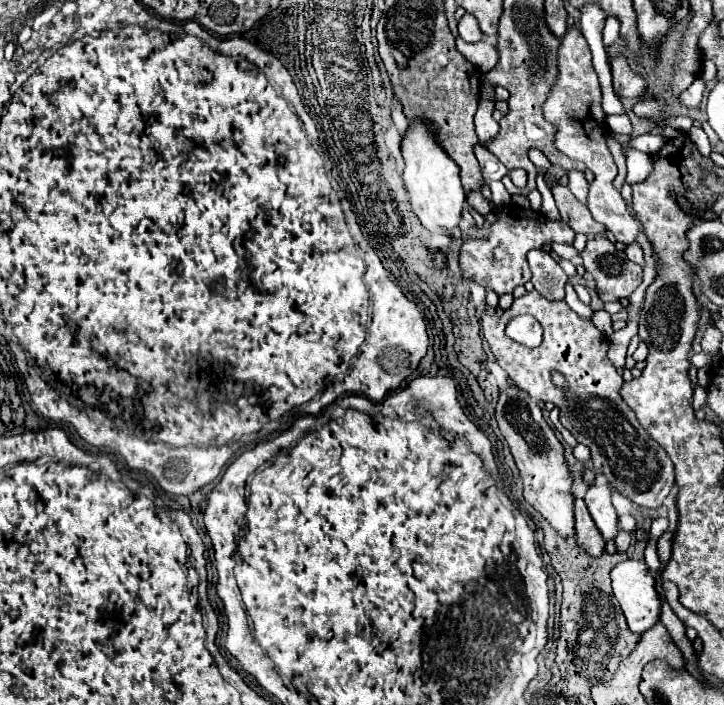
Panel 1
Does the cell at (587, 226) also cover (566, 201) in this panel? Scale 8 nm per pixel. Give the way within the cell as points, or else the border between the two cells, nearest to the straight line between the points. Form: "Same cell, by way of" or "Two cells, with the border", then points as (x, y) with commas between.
Same cell, by way of (580, 213)

